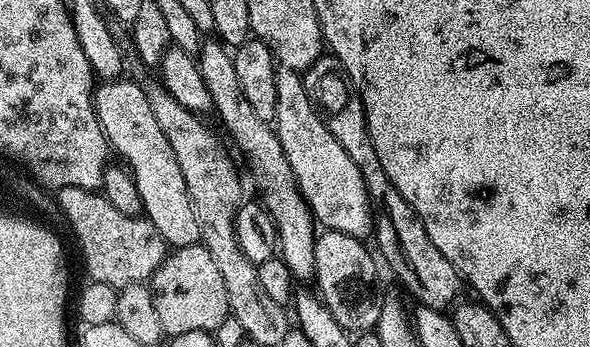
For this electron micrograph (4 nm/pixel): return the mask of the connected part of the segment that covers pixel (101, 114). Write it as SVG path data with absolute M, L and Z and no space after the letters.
M128 77L102 82L94 90L93 104L110 148L126 159L124 162L139 191L144 218L159 229L170 248L198 246L201 230L187 193L187 181L183 181L171 141L167 141L163 129L159 129L159 121L155 121L155 113L151 113L151 105L147 105L144 86L140 82L132 83Z

